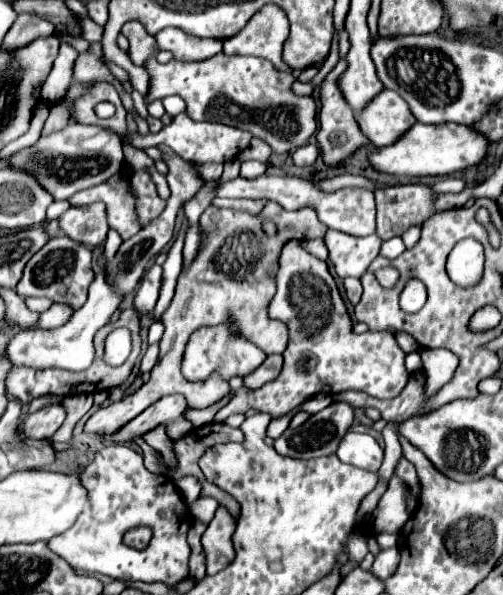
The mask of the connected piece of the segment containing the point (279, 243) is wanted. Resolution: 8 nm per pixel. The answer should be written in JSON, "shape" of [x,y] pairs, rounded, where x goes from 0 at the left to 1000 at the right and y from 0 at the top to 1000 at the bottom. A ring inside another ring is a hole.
{"shape":[[[533,339],[513,363],[489,353],[445,353],[414,346],[398,363],[398,383],[406,390],[406,413],[394,420],[382,444],[362,450],[362,461],[350,477],[350,494],[318,534],[330,555],[318,571],[318,602],[314,612],[302,618],[298,639],[278,655],[243,669],[239,676],[199,686],[173,706],[167,716],[169,728],[201,734],[219,731],[217,723],[235,726],[247,713],[254,713],[282,689],[290,689],[298,679],[314,676],[330,662],[366,662],[378,666],[378,672],[386,672],[386,666],[445,666],[457,655],[457,649],[449,639],[441,639],[433,625],[425,625],[421,632],[414,632],[414,639],[402,642],[366,639],[358,625],[358,605],[366,598],[374,565],[390,551],[461,545],[461,555],[469,561],[505,575],[529,595],[565,592],[573,578],[569,545],[537,538],[529,528],[529,514],[549,494],[549,457],[557,447],[557,424],[573,403],[600,403],[604,397],[644,397],[652,383],[640,373],[632,373],[628,356],[620,350],[569,356],[549,339]],[[525,370],[549,376],[553,390],[545,397],[533,397],[525,390]]]}

